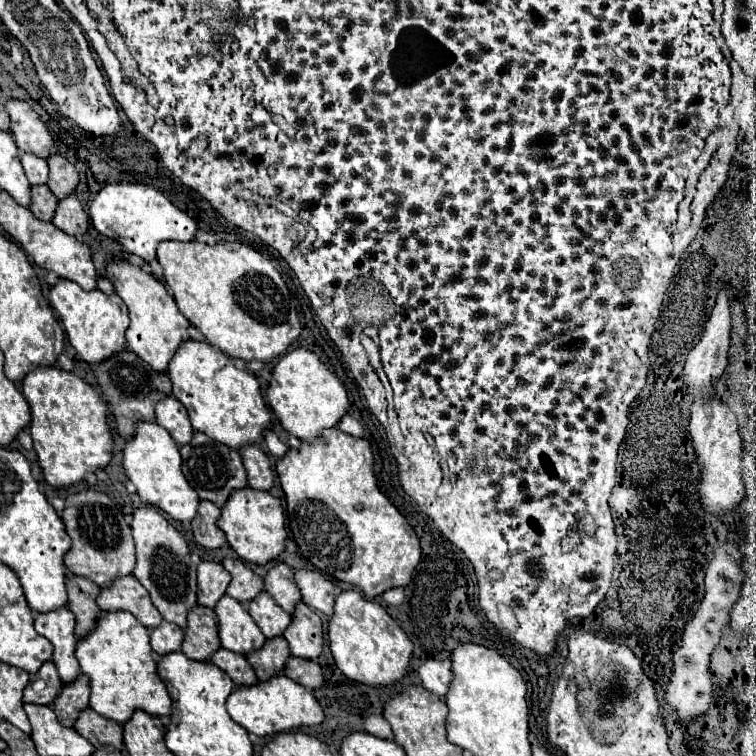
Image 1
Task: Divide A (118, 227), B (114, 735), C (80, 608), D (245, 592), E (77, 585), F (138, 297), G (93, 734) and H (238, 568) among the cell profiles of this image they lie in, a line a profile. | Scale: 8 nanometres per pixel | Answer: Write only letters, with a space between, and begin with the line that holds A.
A
B G
C E
D H
F

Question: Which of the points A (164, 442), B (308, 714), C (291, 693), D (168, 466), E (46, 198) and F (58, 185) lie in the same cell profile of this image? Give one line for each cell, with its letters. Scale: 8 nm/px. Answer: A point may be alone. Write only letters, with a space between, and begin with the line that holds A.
A D
B C
E
F

